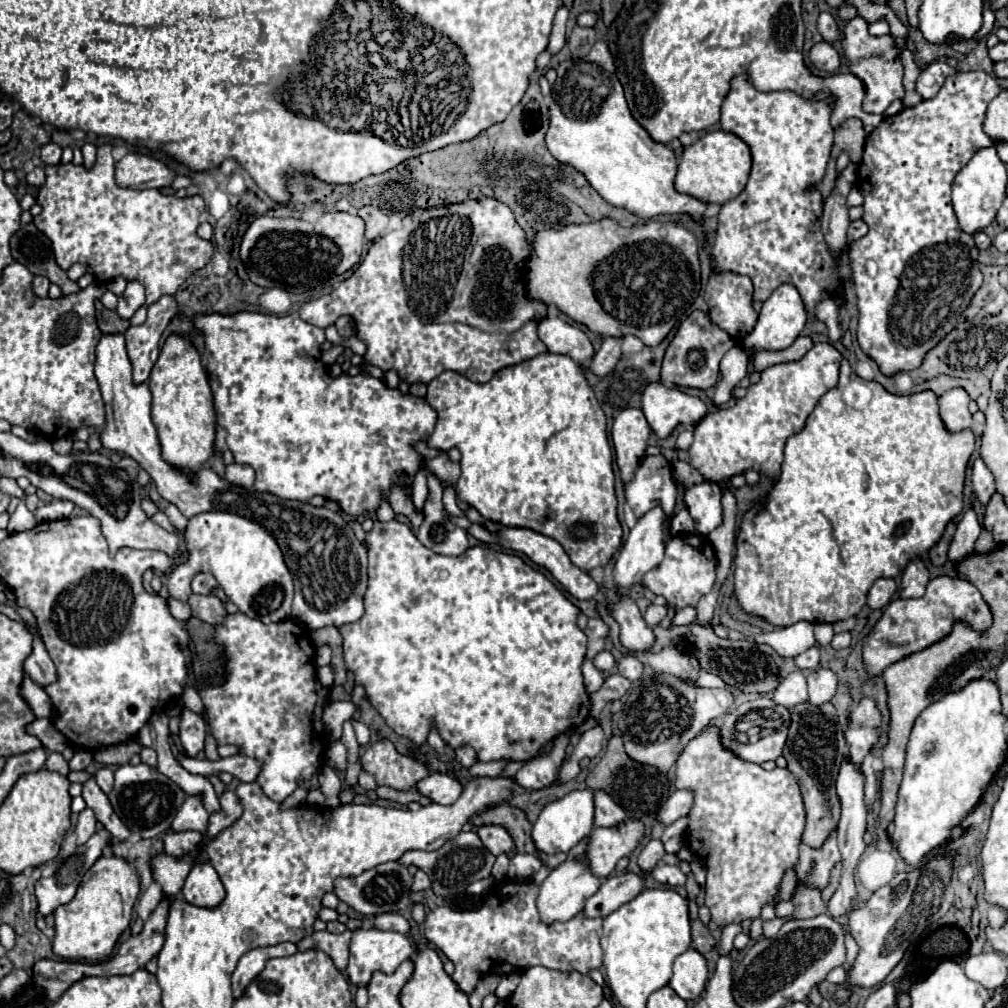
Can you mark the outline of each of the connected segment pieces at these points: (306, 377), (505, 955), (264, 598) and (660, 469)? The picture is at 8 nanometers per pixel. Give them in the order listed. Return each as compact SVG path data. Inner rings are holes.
M237 313L237 315L197 315L195 317L195 327L201 329L205 333L205 357L207 357L207 371L211 373L209 381L211 381L211 389L213 389L213 397L215 397L215 411L217 411L217 423L221 427L225 427L229 431L227 437L227 447L233 451L235 461L243 463L243 465L251 465L255 469L255 491L267 491L273 495L279 495L281 499L297 499L307 503L313 495L321 495L325 499L333 499L339 501L341 509L347 515L359 517L359 515L367 515L367 513L375 513L381 499L389 497L389 485L391 479L399 481L407 493L411 495L411 481L415 471L419 469L419 461L423 459L417 451L413 451L413 443L415 441L427 441L427 437L433 433L435 421L437 421L437 413L427 405L425 399L413 397L413 395L401 395L399 389L389 389L385 383L381 383L379 379L371 377L371 375L341 375L337 379L333 379L327 369L325 363L321 361L321 343L325 341L323 329L313 327L309 323L305 323L299 313L289 313L289 315L267 315L267 313ZM399 471L407 471L409 479L403 479L399 475Z
M527 881L527 883L501 883L493 889L493 893L489 893L485 905L477 911L453 911L449 905L441 905L427 915L425 937L429 943L439 947L455 963L453 981L459 985L461 991L471 993L475 989L475 985L479 981L479 971L481 973L495 973L497 971L499 975L509 975L511 971L521 973L525 967L543 965L549 969L559 969L559 971L573 971L575 969L579 973L587 973L589 969L599 969L603 965L603 951L599 945L603 919L587 919L583 913L579 913L565 923L545 925L545 923L541 923L537 907L535 907L537 893L539 893L539 887L531 881Z
M225 511L199 513L195 517L191 517L189 523L187 523L185 545L189 549L187 563L179 565L167 579L167 589L169 589L171 597L175 597L179 601L187 601L191 579L197 573L207 571L207 573L211 573L217 579L217 583L225 591L225 595L247 617L259 619L263 623L277 623L277 621L285 621L285 619L291 617L291 601L293 601L293 579L291 579L291 573L289 573L289 569L287 569L287 565L283 561L283 553L281 553L279 545L275 543L275 539L259 523L249 521L245 517L239 517L235 513L225 513Z
M663 455L645 457L633 473L633 479L625 483L625 495L635 517L643 517L653 509L653 505L661 505L661 509L665 509L665 517L671 521L677 497L671 463Z

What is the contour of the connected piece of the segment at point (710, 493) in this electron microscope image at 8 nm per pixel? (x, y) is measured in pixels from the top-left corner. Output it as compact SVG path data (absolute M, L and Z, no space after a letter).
M693 485L685 491L685 505L695 521L695 533L709 535L721 525L721 489L719 485Z

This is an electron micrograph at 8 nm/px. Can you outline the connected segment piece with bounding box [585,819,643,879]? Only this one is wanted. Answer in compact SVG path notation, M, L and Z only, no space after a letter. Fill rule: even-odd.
M627 819L619 827L597 827L585 849L589 857L589 867L597 877L609 877L615 869L615 863L621 857L629 857L631 851L643 839L643 823Z

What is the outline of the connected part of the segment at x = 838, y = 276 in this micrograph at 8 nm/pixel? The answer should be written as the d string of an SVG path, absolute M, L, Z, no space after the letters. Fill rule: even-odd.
M739 75L731 81L731 93L721 107L721 129L735 133L751 147L753 169L747 187L735 199L727 201L719 211L719 225L713 241L713 267L715 271L733 271L751 277L755 285L755 301L765 301L781 283L793 283L799 289L811 317L815 317L815 305L821 299L821 291L833 295L839 281L847 283L851 273L845 253L835 269L833 255L829 253L821 233L821 193L813 189L825 175L825 167L833 147L833 127L829 123L829 117L829 99L815 103L791 91L763 93L757 91L745 75Z

